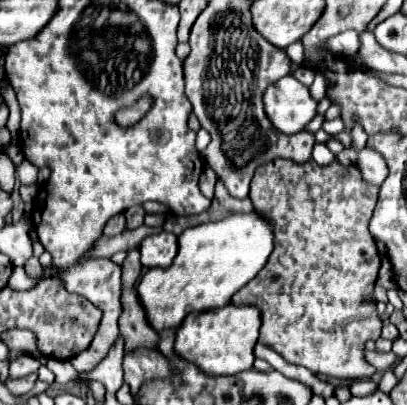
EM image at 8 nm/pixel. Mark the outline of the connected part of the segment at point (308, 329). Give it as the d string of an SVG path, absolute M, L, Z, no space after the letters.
M272 160L268 164L262 164L250 184L250 200L254 206L254 212L258 212L264 220L270 222L272 232L274 232L274 252L268 258L268 264L262 268L260 276L256 276L256 280L250 280L244 288L240 288L240 292L236 292L236 296L232 298L234 306L256 306L262 314L262 326L260 326L260 338L258 342L276 350L280 356L284 356L288 362L292 364L300 364L304 368L308 368L314 374L328 374L328 376L336 376L336 378L344 378L344 380L360 380L360 378L370 378L376 370L364 360L364 342L366 340L376 340L380 336L380 328L382 322L376 314L376 302L372 298L372 288L378 276L378 268L380 268L380 256L376 250L376 242L368 232L368 220L372 216L374 204L378 200L378 186L368 186L360 180L360 172L356 166L344 168L340 166L336 160L330 166L318 166L316 162L304 162L304 164L292 164L290 160Z

